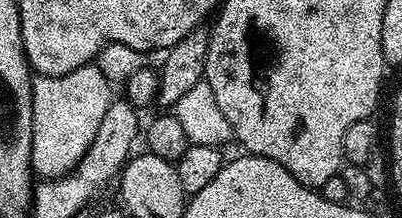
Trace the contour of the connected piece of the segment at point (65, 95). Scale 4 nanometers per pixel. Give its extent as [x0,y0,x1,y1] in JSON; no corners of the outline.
[30,64,108,180]

